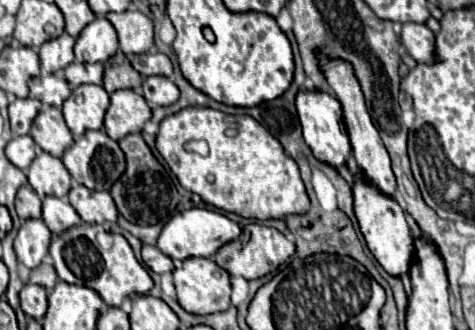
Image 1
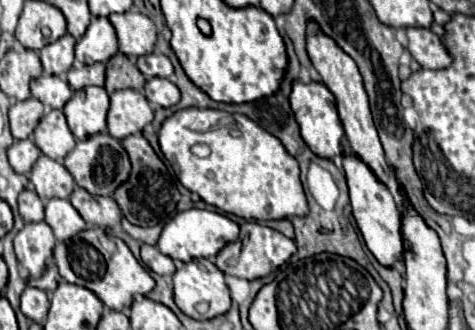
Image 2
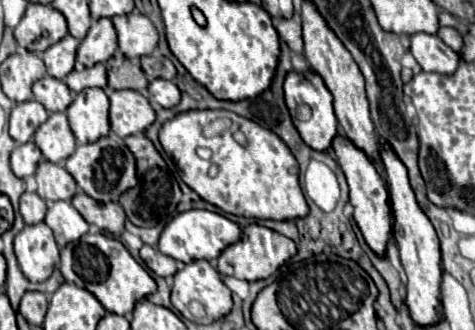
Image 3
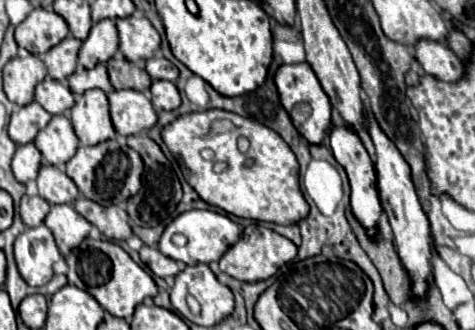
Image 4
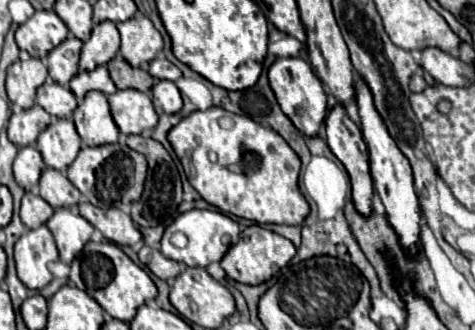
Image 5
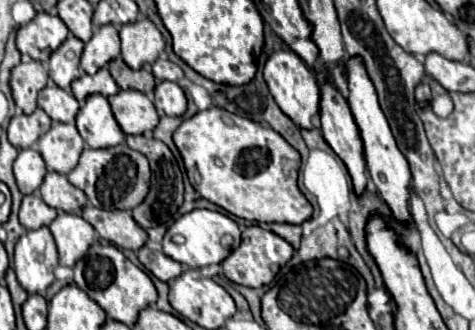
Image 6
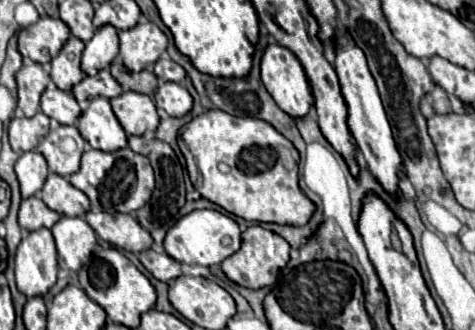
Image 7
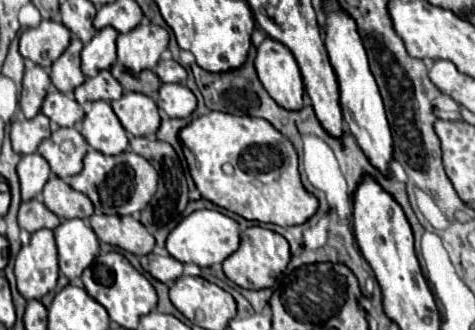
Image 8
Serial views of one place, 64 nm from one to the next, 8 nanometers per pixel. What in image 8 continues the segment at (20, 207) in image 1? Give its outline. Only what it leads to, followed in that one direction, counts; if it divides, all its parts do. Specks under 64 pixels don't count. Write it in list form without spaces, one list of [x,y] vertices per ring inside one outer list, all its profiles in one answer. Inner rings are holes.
[[[32,198],[32,200],[20,204],[18,224],[20,224],[20,228],[24,228],[32,234],[40,228],[54,230],[56,224],[60,224],[60,218],[54,212],[50,212],[38,198]]]

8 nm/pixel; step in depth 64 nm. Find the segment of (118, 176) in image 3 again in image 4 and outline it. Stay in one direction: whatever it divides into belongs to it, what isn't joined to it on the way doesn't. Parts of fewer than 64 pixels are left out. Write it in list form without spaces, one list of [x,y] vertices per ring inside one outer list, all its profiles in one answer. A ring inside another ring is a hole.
[[[122,136],[110,138],[96,146],[80,146],[74,158],[66,162],[66,174],[74,180],[80,194],[102,206],[124,204],[128,196],[134,196],[140,188],[142,170],[144,170],[144,164],[140,156],[132,148],[128,148]]]

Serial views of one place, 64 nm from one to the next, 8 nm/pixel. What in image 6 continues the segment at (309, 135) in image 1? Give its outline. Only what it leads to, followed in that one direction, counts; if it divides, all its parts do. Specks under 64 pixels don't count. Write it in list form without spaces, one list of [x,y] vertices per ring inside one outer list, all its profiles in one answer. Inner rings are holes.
[[[274,52],[266,66],[264,66],[264,80],[276,100],[276,104],[280,106],[280,110],[294,122],[298,124],[302,130],[312,130],[312,118],[320,114],[320,84],[314,76],[314,72],[310,70],[310,66],[294,52],[288,52],[284,56],[278,56],[278,52]]]

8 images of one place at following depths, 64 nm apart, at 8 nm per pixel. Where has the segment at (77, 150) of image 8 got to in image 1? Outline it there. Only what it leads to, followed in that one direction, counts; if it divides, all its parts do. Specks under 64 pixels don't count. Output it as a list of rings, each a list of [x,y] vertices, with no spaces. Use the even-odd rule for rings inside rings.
[[[44,106],[32,122],[30,136],[48,154],[60,156],[68,144],[72,144],[72,132],[68,130],[62,110],[56,106]]]

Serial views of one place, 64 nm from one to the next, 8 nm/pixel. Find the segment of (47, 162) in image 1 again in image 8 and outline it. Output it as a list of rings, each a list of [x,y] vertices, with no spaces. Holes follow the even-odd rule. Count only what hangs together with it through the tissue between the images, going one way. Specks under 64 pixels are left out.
[[[50,176],[42,190],[42,200],[48,210],[52,210],[60,218],[82,218],[86,220],[94,206],[82,192],[76,192],[72,186],[68,186],[62,178]]]

